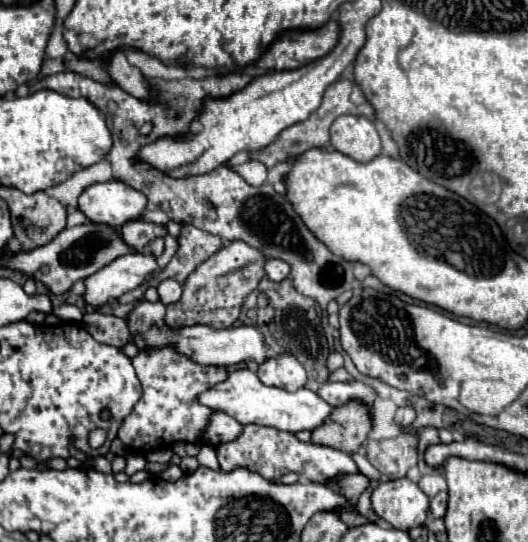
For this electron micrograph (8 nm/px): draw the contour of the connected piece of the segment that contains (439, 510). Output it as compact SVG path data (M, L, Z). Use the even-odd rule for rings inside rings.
M438 492L434 498L430 498L430 512L432 512L434 518L444 518L446 502L448 502L448 494L446 492Z

